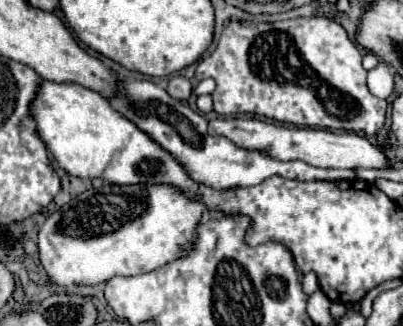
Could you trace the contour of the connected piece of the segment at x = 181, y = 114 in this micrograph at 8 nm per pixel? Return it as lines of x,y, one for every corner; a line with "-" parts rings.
119,79
117,93
109,97
109,103
119,115
133,121
145,135
149,135
169,155
173,155
183,165
189,179
205,183
211,189
251,187
273,175
281,175
297,181
353,181
355,179
353,169
319,169
303,161
275,161
267,155
261,155
259,151
239,149
229,139
205,135
205,117
189,109
181,101
173,99
165,89
157,87
151,81

